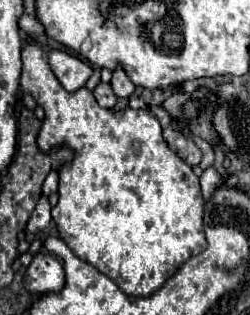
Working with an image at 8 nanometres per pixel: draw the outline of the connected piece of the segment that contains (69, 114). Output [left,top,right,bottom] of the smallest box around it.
[21,38,205,296]

